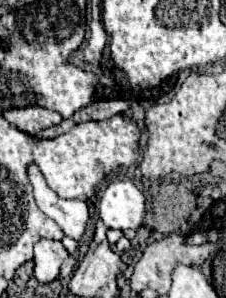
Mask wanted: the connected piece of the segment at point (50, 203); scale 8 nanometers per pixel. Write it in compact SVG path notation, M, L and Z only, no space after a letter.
M35 163L27 165L27 175L29 175L31 185L33 185L33 195L35 195L37 207L47 217L51 217L67 237L79 241L83 231L85 231L87 219L89 219L87 203L79 201L79 199L73 199L73 201L59 199L59 195L55 195L47 187L47 181L43 179L43 173L39 171L39 167Z

